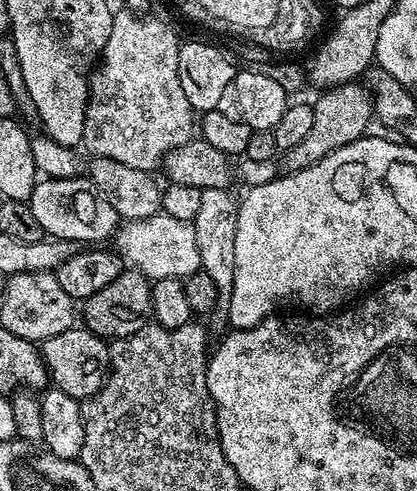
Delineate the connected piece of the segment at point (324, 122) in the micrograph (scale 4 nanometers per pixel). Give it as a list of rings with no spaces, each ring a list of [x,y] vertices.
[[[363,82],[343,83],[337,87],[321,90],[317,95],[320,96],[312,103],[314,122],[306,141],[298,141],[294,149],[283,152],[285,172],[295,173],[306,169],[311,163],[322,161],[322,157],[334,153],[334,149],[342,149],[342,145],[350,145],[365,138],[368,125],[373,122],[372,96]]]

